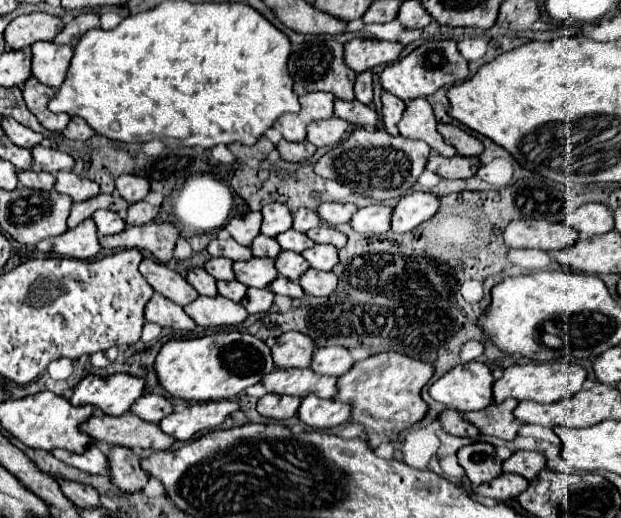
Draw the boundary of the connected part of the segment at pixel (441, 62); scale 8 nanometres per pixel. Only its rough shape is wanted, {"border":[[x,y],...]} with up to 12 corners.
{"border":[[431,40],[389,64],[397,98],[431,96],[469,76],[455,40]]}

